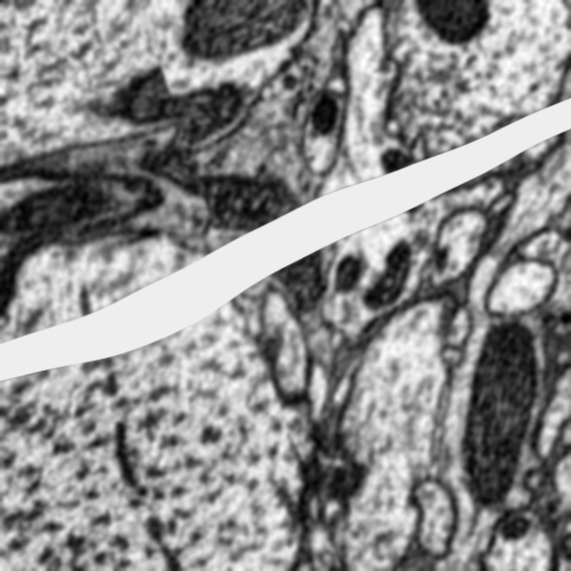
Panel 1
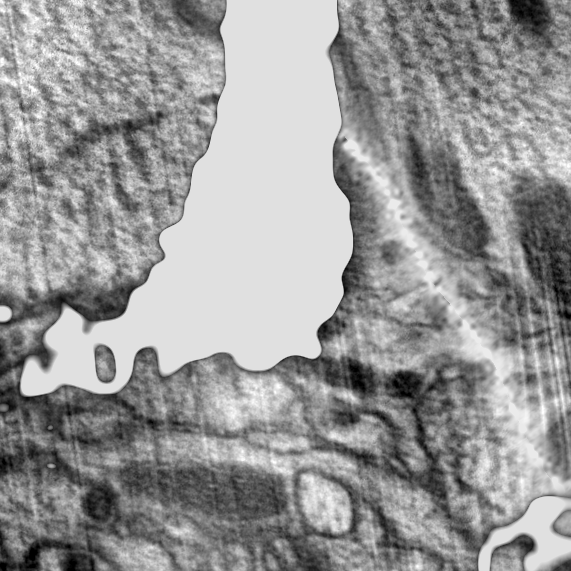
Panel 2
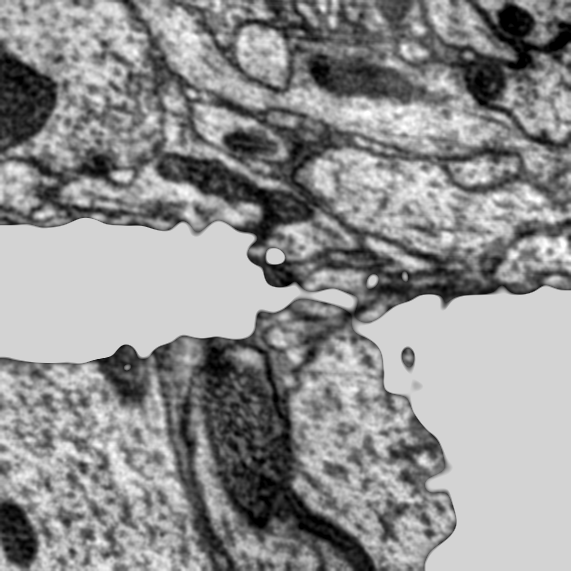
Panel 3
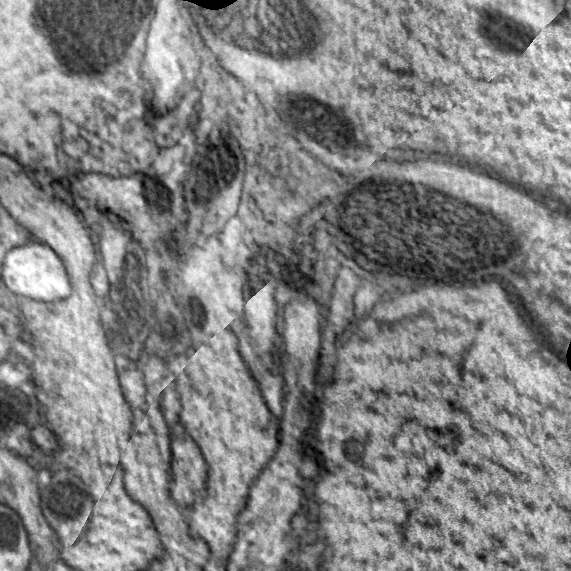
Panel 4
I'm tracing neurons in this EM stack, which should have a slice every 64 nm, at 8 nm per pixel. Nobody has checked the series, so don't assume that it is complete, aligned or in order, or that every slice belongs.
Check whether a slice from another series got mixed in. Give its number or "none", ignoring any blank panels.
none

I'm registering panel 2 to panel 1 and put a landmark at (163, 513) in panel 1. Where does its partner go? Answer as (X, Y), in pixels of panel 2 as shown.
(46, 171)

